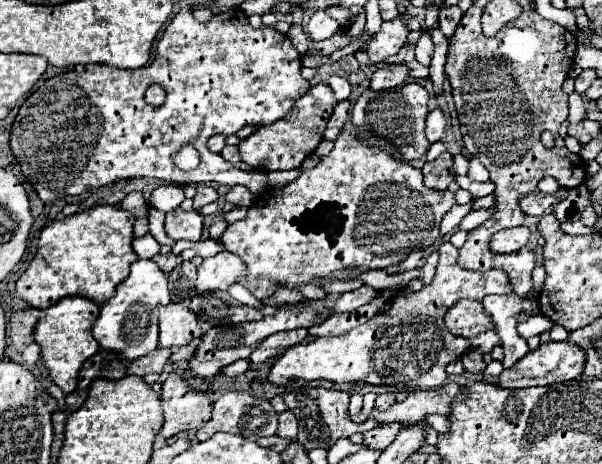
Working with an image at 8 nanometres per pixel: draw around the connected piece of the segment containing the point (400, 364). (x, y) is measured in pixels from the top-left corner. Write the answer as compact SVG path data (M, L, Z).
M443 242L443 244L439 244L439 264L437 264L437 272L435 272L431 284L423 286L417 292L411 292L407 288L399 290L385 312L373 316L371 320L349 330L343 336L315 338L307 344L297 344L293 348L289 348L289 352L283 352L275 360L267 378L277 386L287 384L291 378L305 378L305 380L329 380L329 382L389 384L389 386L395 386L397 390L439 388L445 382L447 364L459 360L459 356L463 356L471 348L471 342L467 338L453 336L447 330L445 320L443 320L445 312L459 300L481 300L487 294L511 294L511 292L513 292L513 286L503 270L491 269L486 272L461 270L457 266L457 248L451 242Z

